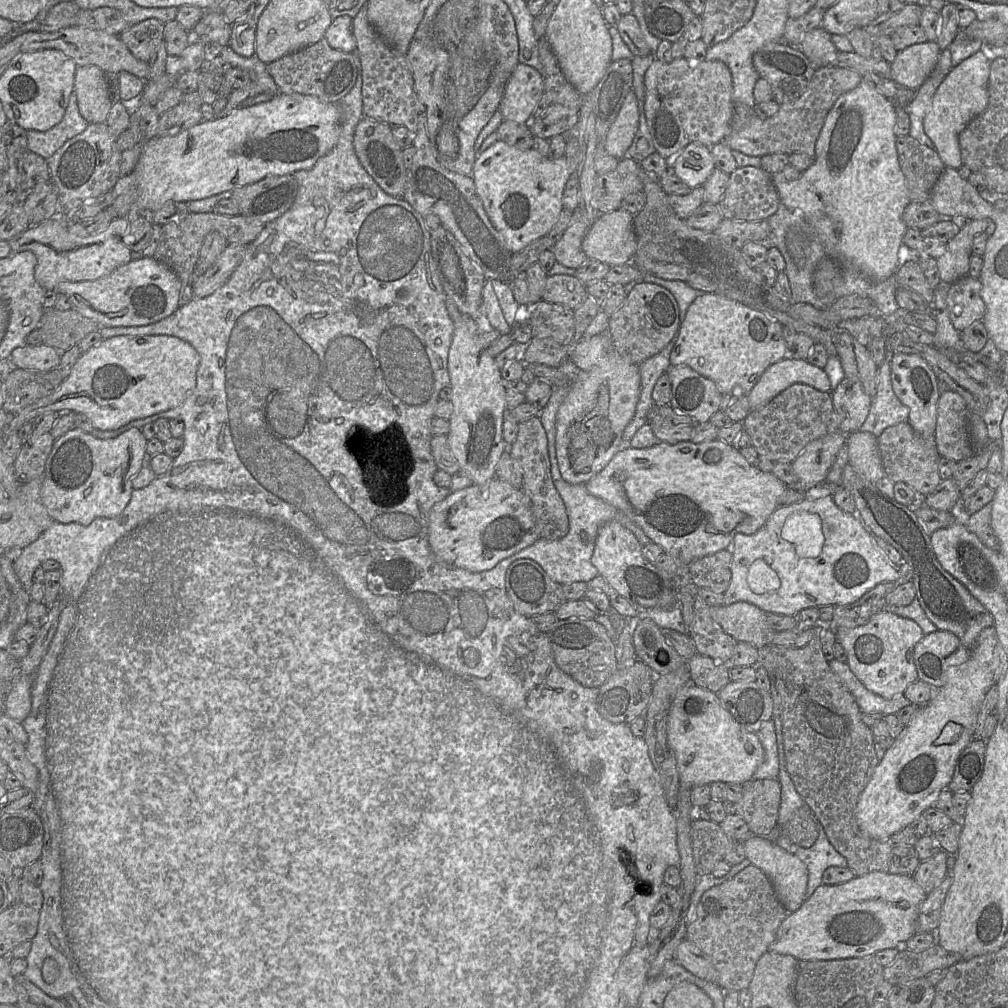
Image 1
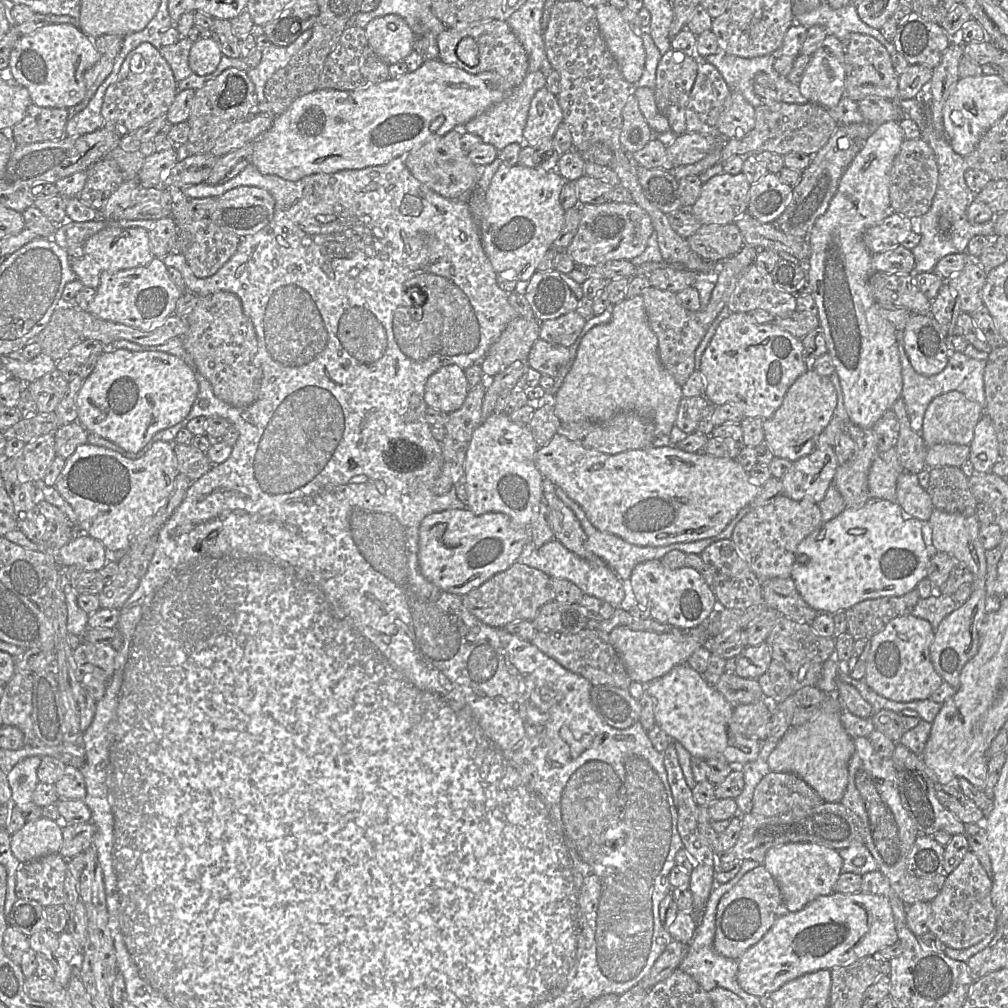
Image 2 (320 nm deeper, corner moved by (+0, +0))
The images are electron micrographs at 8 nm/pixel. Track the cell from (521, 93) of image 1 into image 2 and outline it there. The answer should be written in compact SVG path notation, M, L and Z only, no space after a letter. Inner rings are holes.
M547 87L539 89L530 104L523 132L523 145L535 146L545 138L554 137L562 122L563 111L557 96L552 94Z

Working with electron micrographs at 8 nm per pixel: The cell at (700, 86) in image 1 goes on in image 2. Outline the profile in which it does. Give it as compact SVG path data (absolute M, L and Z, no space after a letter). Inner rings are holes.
M731 91L717 122L717 131L725 139L741 139L755 126L755 108L738 91Z

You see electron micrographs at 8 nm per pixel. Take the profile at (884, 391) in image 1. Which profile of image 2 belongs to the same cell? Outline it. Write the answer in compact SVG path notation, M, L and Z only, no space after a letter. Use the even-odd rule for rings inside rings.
M897 330L896 338L902 368L902 398L906 405L910 428L913 431L921 435L923 419L927 407L935 397L941 394L950 391L959 391L981 406L984 407L986 405L986 396L984 389L984 370L986 361L973 359L962 352L954 350L954 352L951 353L946 367L940 373L931 376L921 375L914 370L905 351L904 330Z

